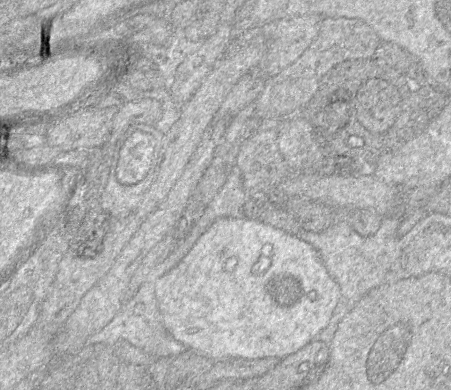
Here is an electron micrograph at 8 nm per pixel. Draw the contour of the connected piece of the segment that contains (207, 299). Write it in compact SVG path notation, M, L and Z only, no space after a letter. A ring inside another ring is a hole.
M222 217L213 222L173 269L157 280L155 294L160 314L169 333L187 349L203 354L215 361L266 357L284 359L296 353L309 344L328 325L341 292L337 282L329 275L316 249L298 236L277 229L261 220Z

